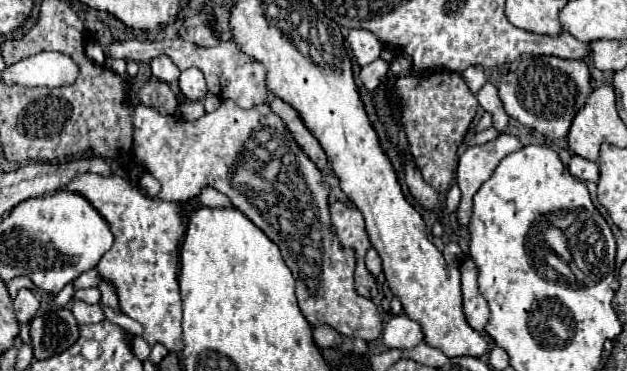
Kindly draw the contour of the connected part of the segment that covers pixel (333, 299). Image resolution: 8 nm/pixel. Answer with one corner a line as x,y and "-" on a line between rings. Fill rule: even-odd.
224,99
214,113
204,113
196,121
180,121
170,113
162,113
154,107
146,107
140,103
134,107
132,123
134,157
148,173
152,173
160,181
162,191
156,195
158,199
188,201
192,197
198,197
202,187
218,189
220,193
230,197
234,207
240,209
280,247
282,257
296,279
298,305
312,327
330,325
344,335
360,337
366,341
374,341
380,337
382,317
376,303
356,295
354,289
354,251
342,249
336,239
336,233
332,231
328,215
330,187
328,183
324,183
316,165
304,155
304,151
300,151
296,141
288,135
280,117
274,115
266,103
242,109
232,99
-
244,151
248,151
256,159
256,179
234,179
234,175
244,167

